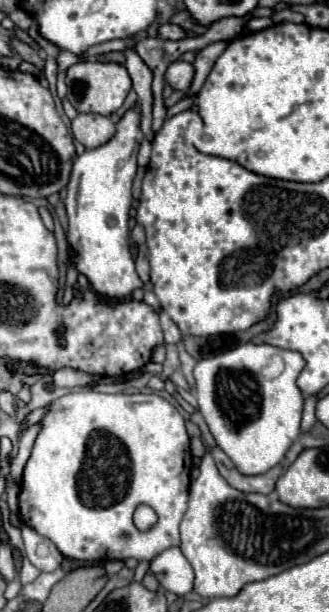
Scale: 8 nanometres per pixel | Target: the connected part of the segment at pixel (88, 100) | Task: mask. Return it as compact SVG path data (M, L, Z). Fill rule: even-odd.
M85 61L69 67L67 71L67 99L79 113L99 113L111 115L117 111L127 93L131 91L131 77L123 65L117 63L99 63L99 61Z

